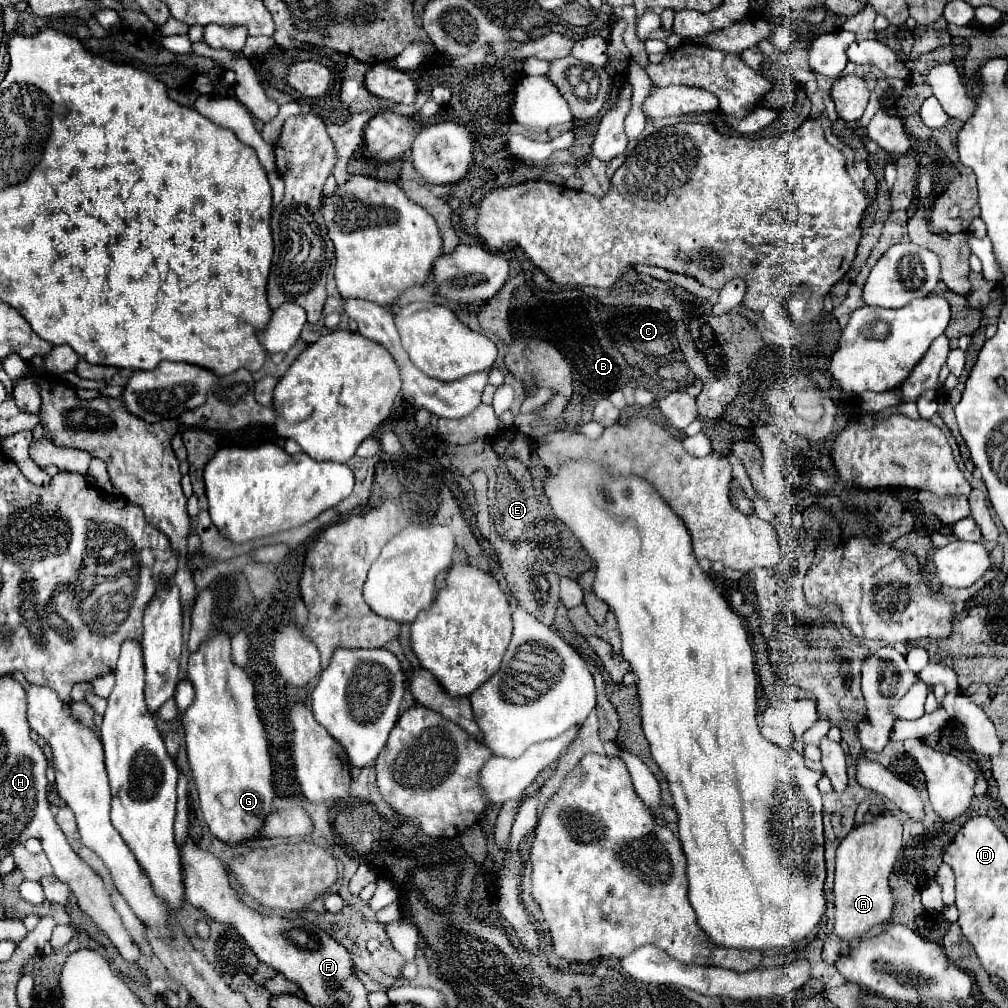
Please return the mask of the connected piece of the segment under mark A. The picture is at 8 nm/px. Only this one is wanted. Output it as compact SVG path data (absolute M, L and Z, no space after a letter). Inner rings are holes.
M878 814L874 822L854 826L836 850L836 878L832 886L834 896L834 932L848 940L850 946L858 942L872 926L888 922L892 914L892 892L888 876L898 860L902 848L902 822L894 814Z

